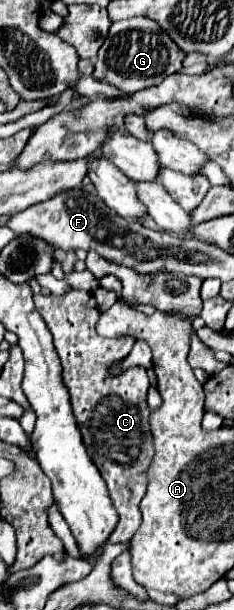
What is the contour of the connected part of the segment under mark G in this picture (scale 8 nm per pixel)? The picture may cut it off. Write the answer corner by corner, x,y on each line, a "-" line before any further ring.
137,16
111,24
111,30
99,48
93,78
109,82
123,94
135,94
149,86
161,84
169,74
175,74
183,68
185,54
177,44
149,18

